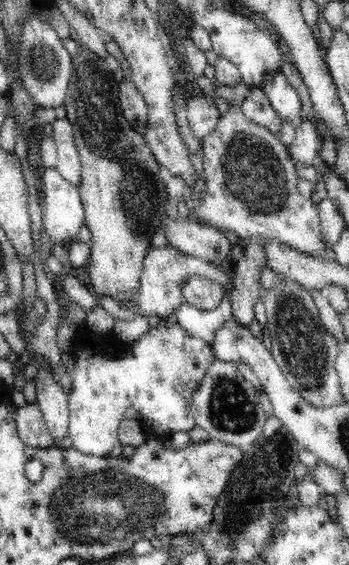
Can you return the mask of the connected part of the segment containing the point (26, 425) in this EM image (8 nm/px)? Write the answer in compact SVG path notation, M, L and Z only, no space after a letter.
M36 402L27 403L16 411L16 429L18 437L28 446L33 448L69 448L72 441L68 436L62 441L55 441L51 430L44 422L40 407Z

